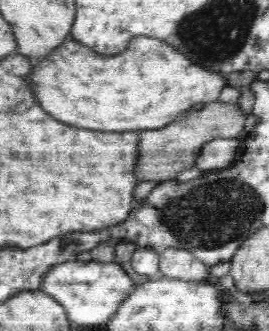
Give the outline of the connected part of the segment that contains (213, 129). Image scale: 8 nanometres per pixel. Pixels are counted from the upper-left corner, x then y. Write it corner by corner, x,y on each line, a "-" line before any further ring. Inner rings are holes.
212,102
201,105
185,119
175,121
163,129
149,129
145,133
139,133
139,161
135,171
139,181
155,181
157,184
175,179
179,171
195,166
196,160
200,157
201,147
208,141
213,138
237,139
245,128
247,117
237,102

